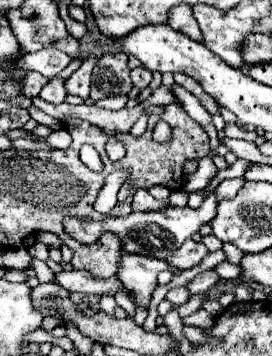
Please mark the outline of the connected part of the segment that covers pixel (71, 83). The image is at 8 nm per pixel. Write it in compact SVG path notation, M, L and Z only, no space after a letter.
M91 54L83 60L81 68L77 72L73 72L73 76L67 80L65 88L69 94L75 94L75 96L81 96L81 98L89 98L89 84L91 84L91 72L95 68L99 60L99 54Z

